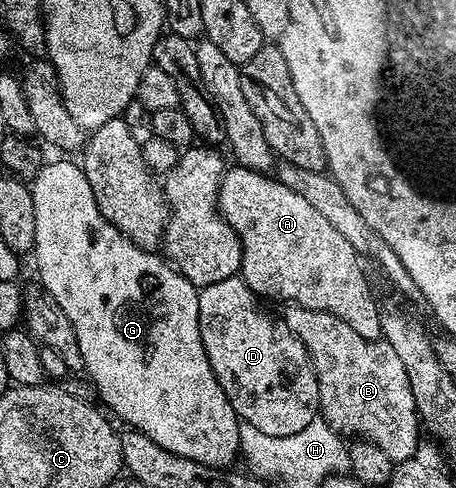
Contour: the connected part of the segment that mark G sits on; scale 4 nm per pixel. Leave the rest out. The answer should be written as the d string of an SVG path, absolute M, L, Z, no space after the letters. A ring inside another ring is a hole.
M47 161L32 179L30 191L36 212L32 259L38 265L37 281L72 322L85 377L93 393L102 397L101 405L119 423L126 422L122 424L139 430L148 440L176 456L205 466L233 467L230 465L240 454L240 419L228 396L224 396L224 388L220 388L200 340L199 287L193 286L161 253L141 250L131 238L104 220L96 196L92 196L92 184L88 184L88 176L84 176L77 161Z

